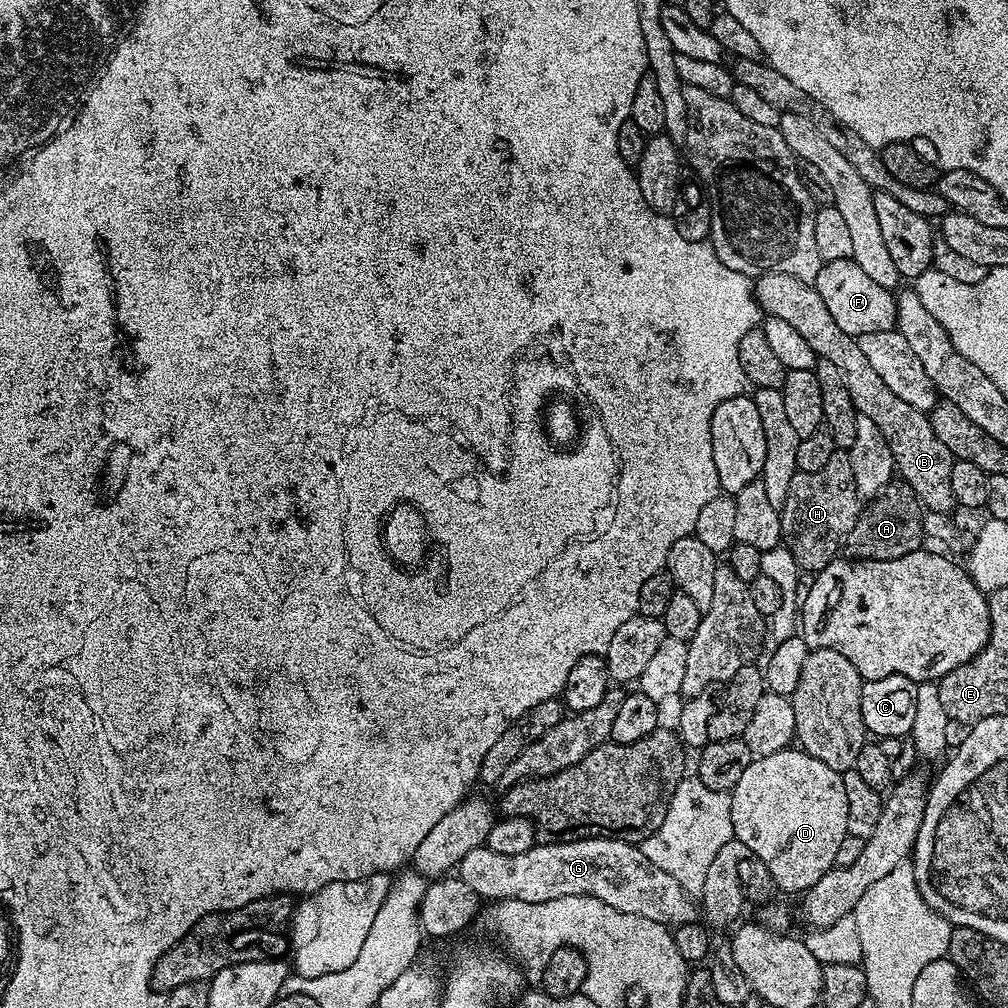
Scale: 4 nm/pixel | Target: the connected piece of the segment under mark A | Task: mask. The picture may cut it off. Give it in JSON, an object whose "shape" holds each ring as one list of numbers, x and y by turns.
{"shape":[[893,479,876,496,871,497,872,504,861,511,854,526,844,535,842,552,849,560,893,560,902,558,902,554,921,551,925,543,924,513,920,499,910,485,903,480]]}

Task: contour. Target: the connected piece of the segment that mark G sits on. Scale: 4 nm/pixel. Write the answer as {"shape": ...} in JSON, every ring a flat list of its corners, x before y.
{"shape":[[585,836,583,840,560,838,548,843,552,844,538,842,522,854,509,856,501,852,491,852,487,846,470,850,470,854,466,854,466,858,462,858,459,862,458,879,466,882,466,886,470,886,470,890,485,901,550,902,554,898,589,896,606,902,606,906,614,906,614,910,622,910,622,914,650,918,650,922,669,926,688,926,695,921,692,919,695,918,696,912,698,914,697,901,688,896,670,874,658,869,654,863,648,862,646,855,635,843,618,841,609,836]]}

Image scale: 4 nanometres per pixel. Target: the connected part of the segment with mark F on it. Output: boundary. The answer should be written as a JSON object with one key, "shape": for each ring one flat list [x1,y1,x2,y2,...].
{"shape":[[825,260,818,270,815,288,834,318,834,326,846,334,859,337,862,334,890,332,896,327,896,296,893,289,878,286,851,260]]}

